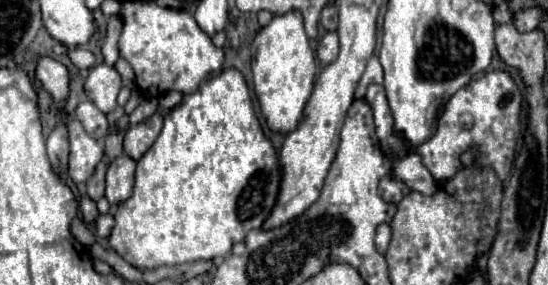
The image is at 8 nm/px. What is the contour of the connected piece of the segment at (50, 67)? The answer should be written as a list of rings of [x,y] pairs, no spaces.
[[[42,57],[36,67],[36,77],[42,87],[52,93],[56,107],[60,107],[68,99],[68,69],[50,57]]]

